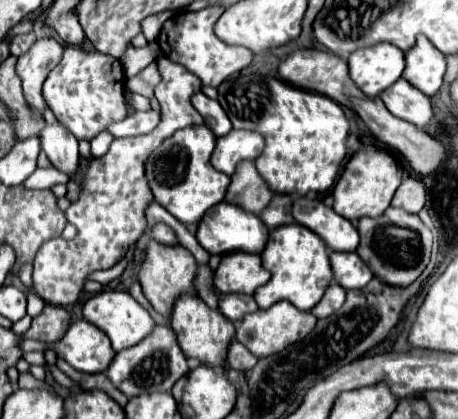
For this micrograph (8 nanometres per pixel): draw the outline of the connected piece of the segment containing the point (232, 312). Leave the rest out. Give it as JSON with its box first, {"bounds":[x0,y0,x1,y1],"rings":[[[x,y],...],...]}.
{"bounds":[219,294,259,322],"rings":[[[225,294],[219,302],[219,308],[231,322],[241,322],[245,314],[259,310],[253,296],[247,296],[247,294]]]}

